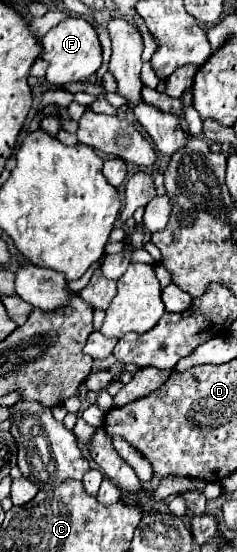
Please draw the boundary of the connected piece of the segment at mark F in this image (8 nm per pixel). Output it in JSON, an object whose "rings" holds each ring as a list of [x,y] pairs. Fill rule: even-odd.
{"rings":[[[70,16],[62,20],[56,28],[52,28],[42,38],[42,48],[44,48],[42,58],[50,64],[46,70],[46,80],[54,86],[62,86],[66,82],[84,82],[102,64],[102,46],[100,46],[96,28],[80,16]]]}

